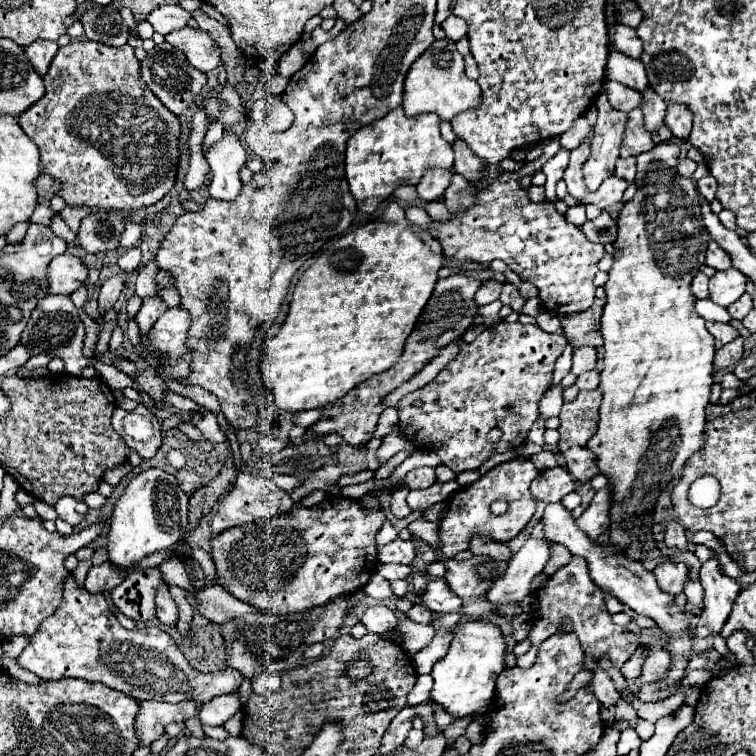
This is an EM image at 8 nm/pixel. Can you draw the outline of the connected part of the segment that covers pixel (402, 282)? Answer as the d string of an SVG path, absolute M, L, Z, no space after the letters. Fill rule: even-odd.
M389 201L385 210L378 220L372 220L368 224L364 224L362 228L354 230L354 232L348 232L346 236L340 236L338 240L334 240L326 250L322 250L316 258L316 262L300 276L300 280L296 282L294 286L294 292L292 292L292 302L290 302L290 308L288 308L288 314L286 314L286 320L284 324L280 326L280 330L276 334L272 334L266 342L264 342L264 358L260 360L260 376L266 384L266 388L272 392L274 396L274 402L276 402L276 408L282 408L286 412L300 412L300 410L310 410L310 408L320 408L324 404L330 404L338 398L342 398L348 390L352 390L354 386L358 386L360 382L368 380L370 376L382 372L382 370L388 370L402 354L402 348L404 348L404 342L408 338L408 334L412 332L422 308L426 306L432 290L434 290L434 284L438 280L436 272L438 268L442 266L440 264L442 260L442 246L440 242L436 242L436 238L428 236L426 232L422 232L420 228L414 228L408 224L406 220L406 212L400 208L399 204L395 201Z

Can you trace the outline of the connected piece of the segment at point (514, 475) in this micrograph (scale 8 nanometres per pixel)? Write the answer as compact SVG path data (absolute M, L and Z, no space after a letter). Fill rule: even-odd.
M514 458L510 462L498 464L470 486L462 486L454 494L450 494L446 498L446 508L438 526L440 554L444 558L454 558L458 552L468 550L470 538L476 534L488 536L498 542L510 542L514 536L518 536L520 530L528 524L528 520L536 512L536 500L530 494L530 482L536 476L538 476L538 468L532 464L530 458ZM496 500L508 502L508 510L500 516L494 516L490 510L492 502Z

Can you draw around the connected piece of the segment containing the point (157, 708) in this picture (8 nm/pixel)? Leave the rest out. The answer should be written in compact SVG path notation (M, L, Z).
M144 700L140 702L140 710L136 716L136 736L138 746L150 746L164 734L164 728L172 722L186 722L196 712L196 702L178 702L168 704L160 700Z

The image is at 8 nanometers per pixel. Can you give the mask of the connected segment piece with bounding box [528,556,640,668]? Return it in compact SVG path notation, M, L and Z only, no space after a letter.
M572 556L572 560L562 570L558 570L554 576L548 578L546 586L538 590L538 604L540 604L540 610L534 614L532 630L528 634L528 640L536 646L558 630L558 624L564 616L570 618L574 632L582 642L585 656L590 656L594 660L598 660L600 656L608 656L616 668L622 668L628 656L640 646L640 638L636 634L612 622L610 612L606 610L606 604L604 604L602 590L592 582L588 574L588 564L580 556Z

